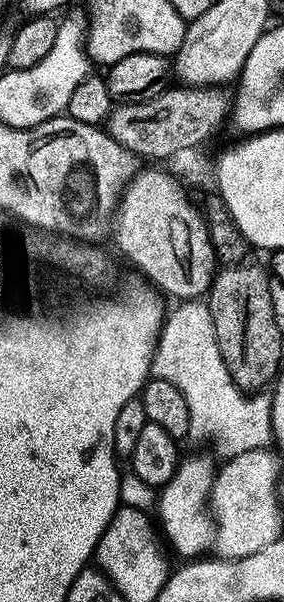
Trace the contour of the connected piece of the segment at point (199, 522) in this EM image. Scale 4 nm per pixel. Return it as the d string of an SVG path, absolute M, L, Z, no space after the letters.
M191 457L180 460L179 469L173 475L173 479L169 479L169 483L164 485L157 497L157 512L163 520L163 533L167 536L167 541L183 556L183 559L195 559L206 549L210 550L213 545L213 518L209 508L209 498L211 495L211 484L215 481L217 472L216 466L211 466L212 458Z

